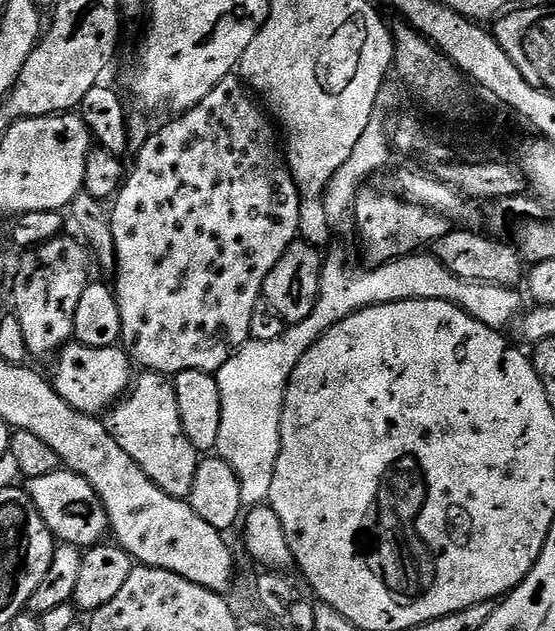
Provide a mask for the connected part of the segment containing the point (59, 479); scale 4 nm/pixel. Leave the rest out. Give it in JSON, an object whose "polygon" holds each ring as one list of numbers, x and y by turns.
{"polygon":[[60,469,45,473,45,477,30,480,25,490,31,496,37,513,41,513,45,525,59,543,72,543,74,547,90,549,104,542,109,531,107,516,103,513,103,505,96,497,95,490,88,485,85,477]]}

